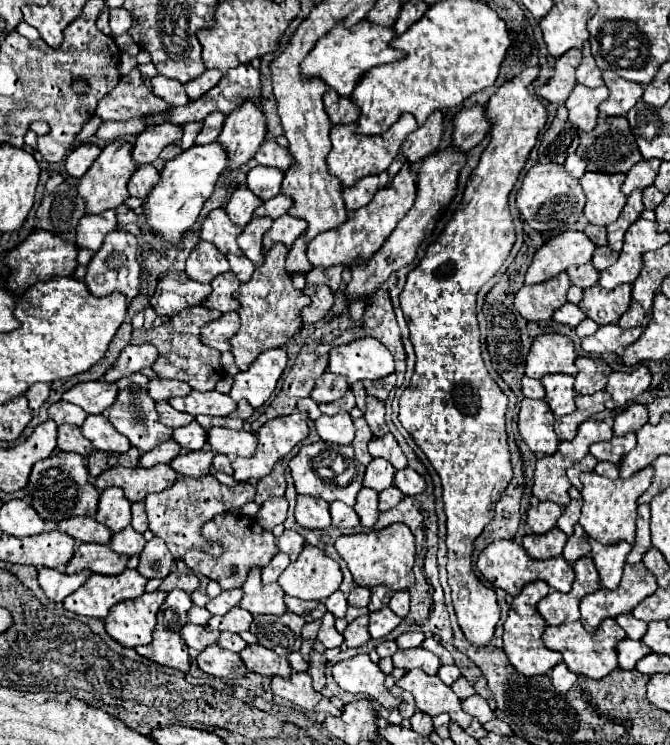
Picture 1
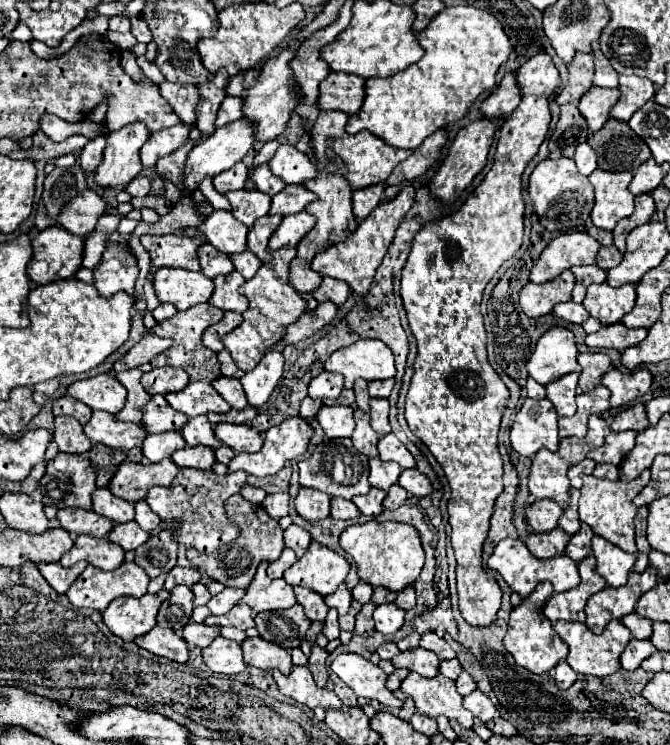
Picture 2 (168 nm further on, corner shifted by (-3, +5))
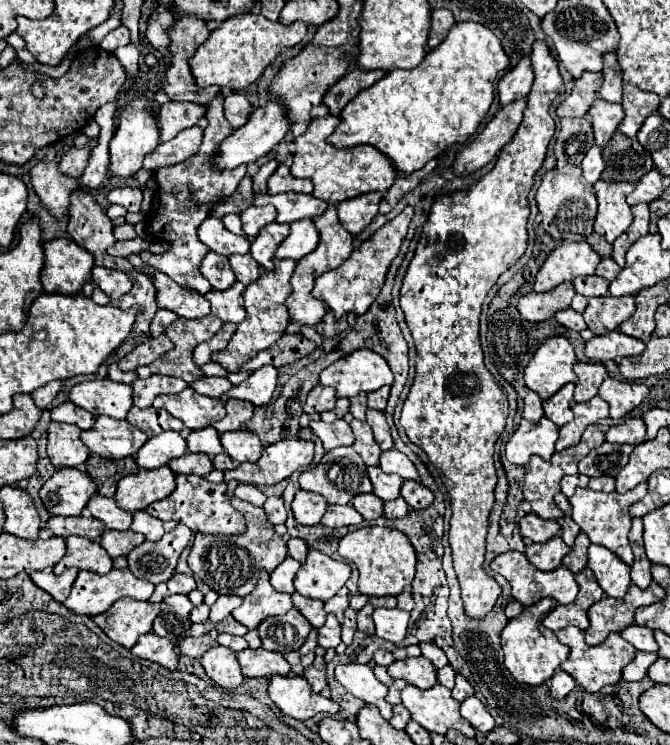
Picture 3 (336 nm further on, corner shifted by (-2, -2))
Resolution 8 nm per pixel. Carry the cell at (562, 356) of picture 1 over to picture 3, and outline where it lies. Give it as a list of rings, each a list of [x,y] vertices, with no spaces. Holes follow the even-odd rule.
[[[549,337],[525,367],[525,385],[541,399],[555,395],[565,383],[575,383],[575,353],[565,337]]]

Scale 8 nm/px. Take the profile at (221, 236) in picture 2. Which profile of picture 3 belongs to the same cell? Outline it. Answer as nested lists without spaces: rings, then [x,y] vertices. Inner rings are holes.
[[[207,217],[199,227],[199,239],[215,253],[229,257],[233,253],[249,253],[249,239],[243,235],[235,235],[225,229],[221,219]]]

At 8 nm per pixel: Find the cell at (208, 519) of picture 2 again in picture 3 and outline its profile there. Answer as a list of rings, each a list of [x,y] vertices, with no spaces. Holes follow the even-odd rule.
[[[177,475],[175,491],[161,501],[151,503],[145,511],[161,521],[175,519],[187,525],[193,533],[211,533],[211,535],[243,535],[245,519],[231,507],[231,497],[235,493],[237,481],[227,483],[209,483],[205,477],[195,475]]]

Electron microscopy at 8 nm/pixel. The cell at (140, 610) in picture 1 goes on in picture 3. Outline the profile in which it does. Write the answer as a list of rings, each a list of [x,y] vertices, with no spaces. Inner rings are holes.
[[[121,599],[115,601],[105,613],[93,617],[93,621],[115,643],[131,649],[137,639],[151,631],[153,619],[163,611],[163,603]]]

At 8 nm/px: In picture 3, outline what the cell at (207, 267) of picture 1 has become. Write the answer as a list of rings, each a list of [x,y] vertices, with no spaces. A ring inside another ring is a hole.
[[[209,251],[201,263],[201,273],[205,279],[209,279],[209,283],[213,285],[213,289],[227,289],[235,283],[235,275],[231,271],[229,259],[223,259],[223,255],[215,255],[213,251]]]

